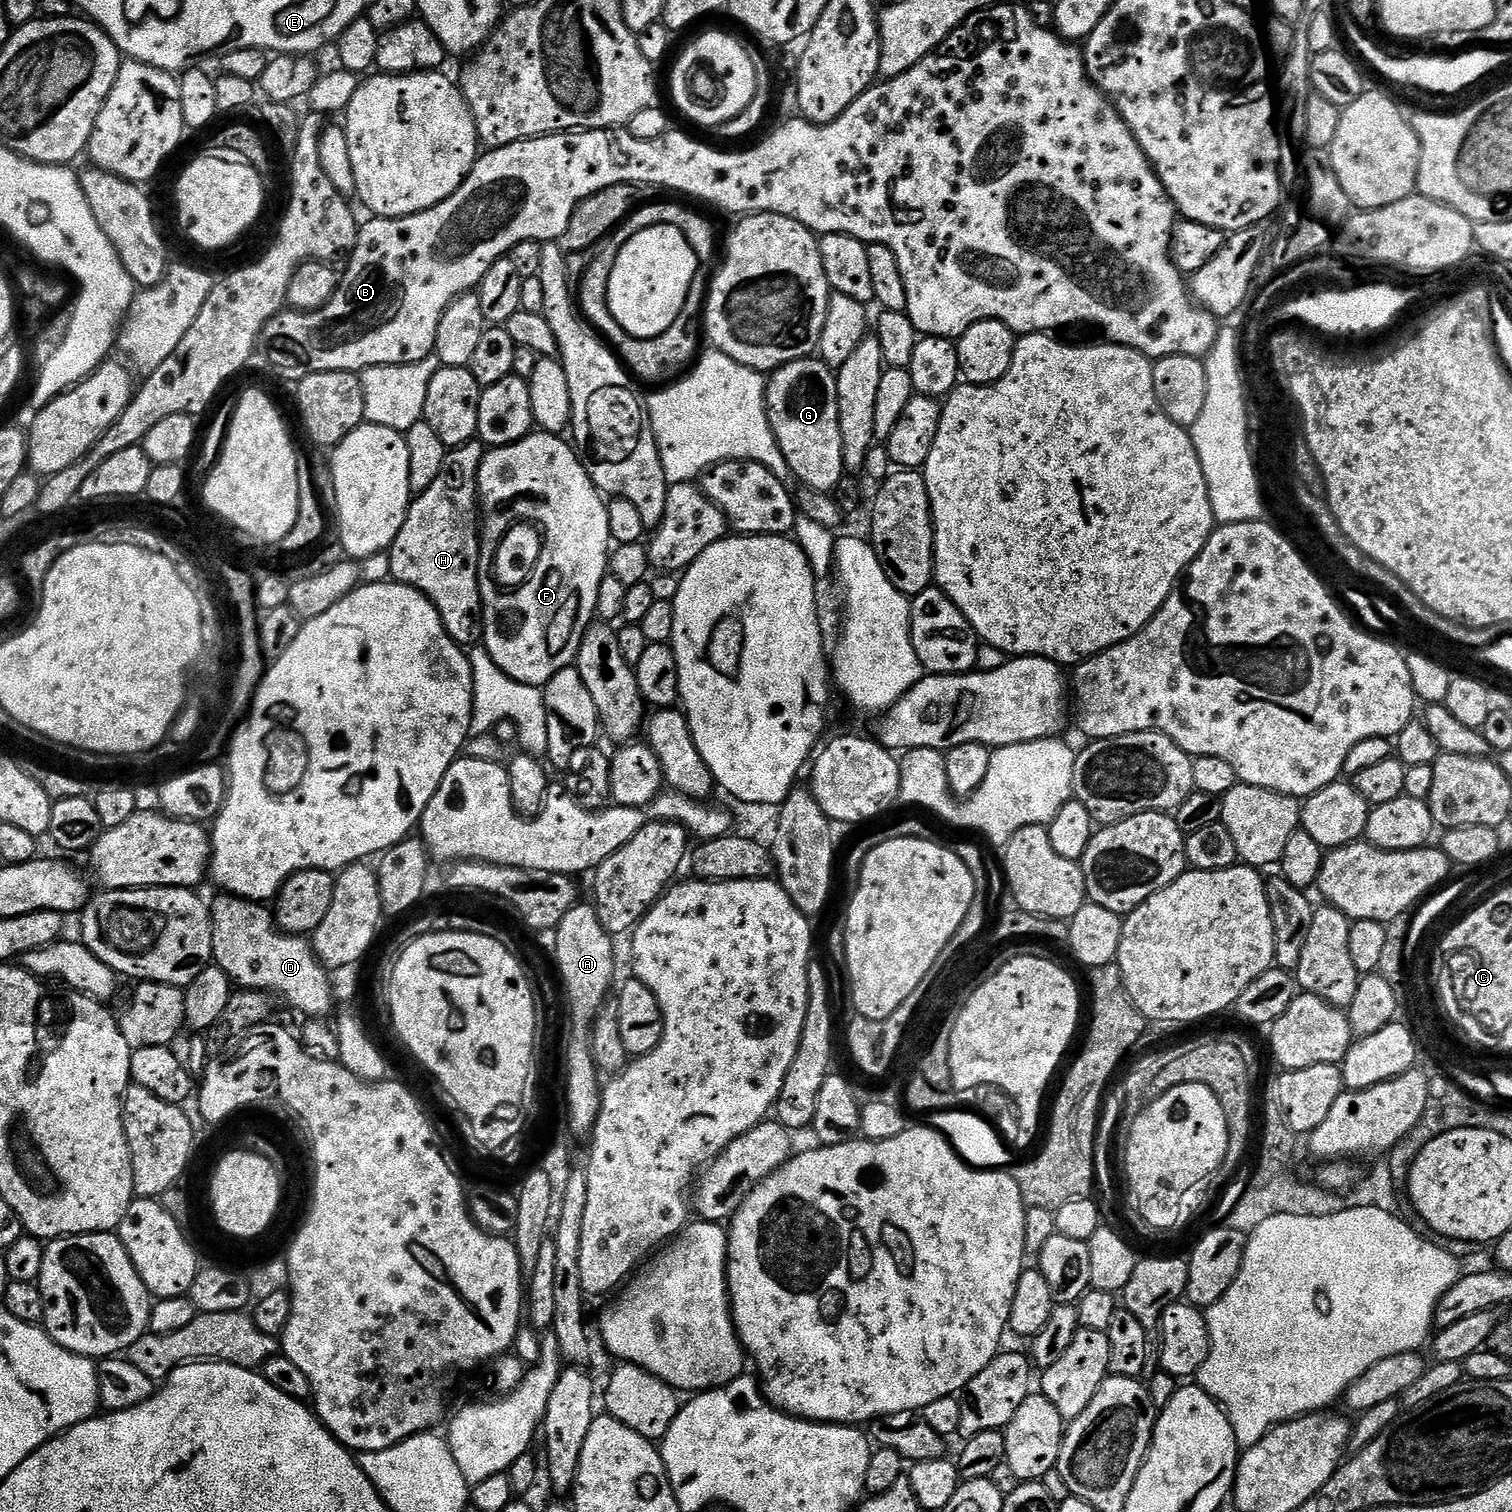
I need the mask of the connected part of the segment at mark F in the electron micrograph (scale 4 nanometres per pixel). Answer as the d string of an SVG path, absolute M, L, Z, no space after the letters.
M536 430L518 442L485 451L478 485L478 504L482 509L482 645L510 678L537 686L547 684L558 670L575 661L582 634L586 634L597 615L599 587L608 572L608 558L614 544L605 497L588 477L577 449L564 438L555 432Z

